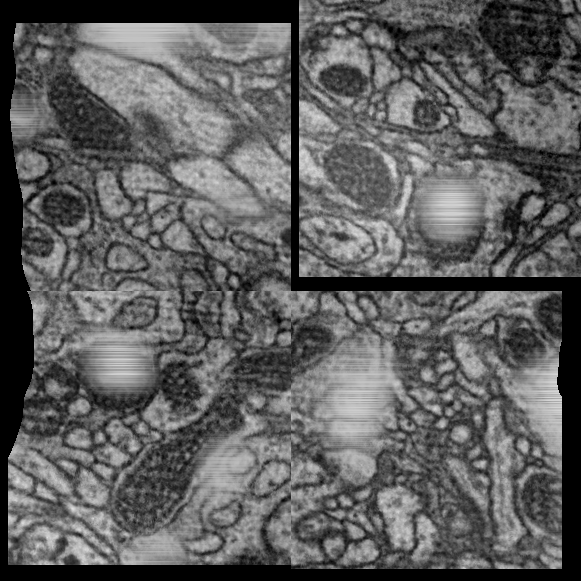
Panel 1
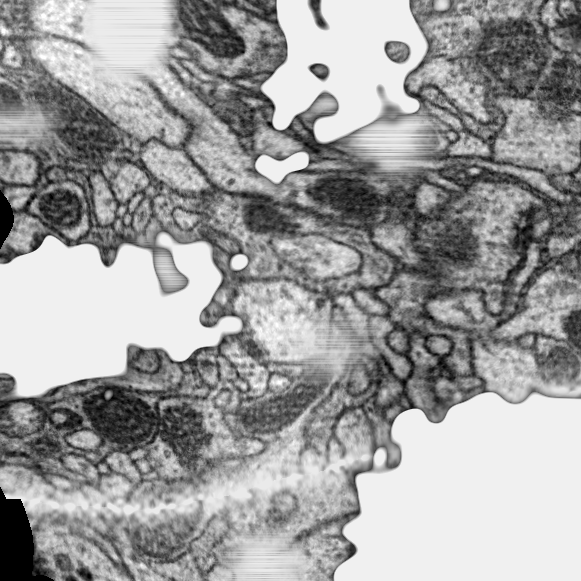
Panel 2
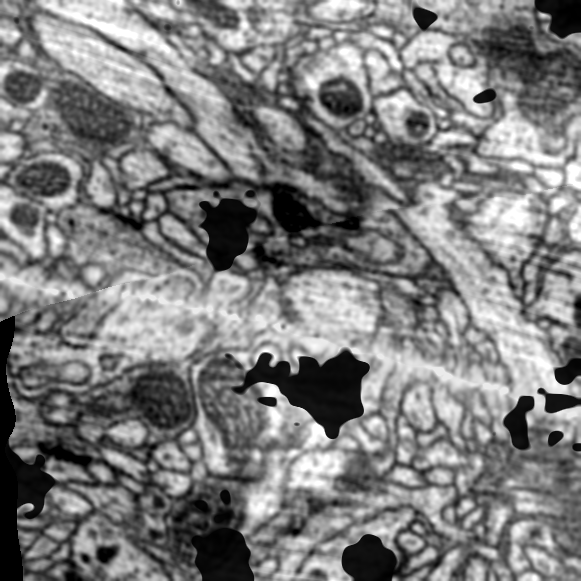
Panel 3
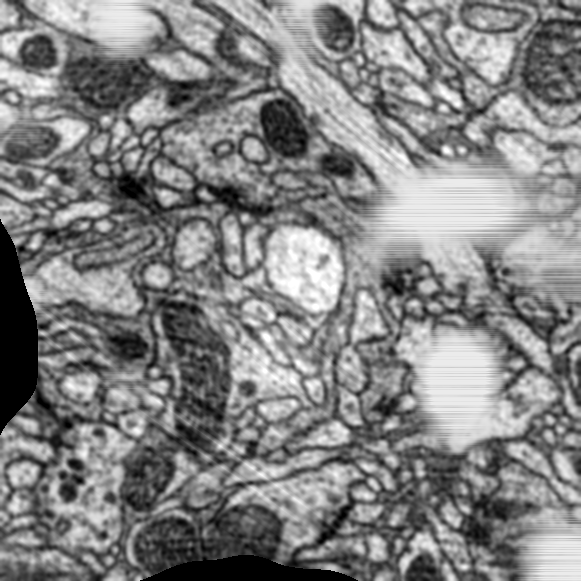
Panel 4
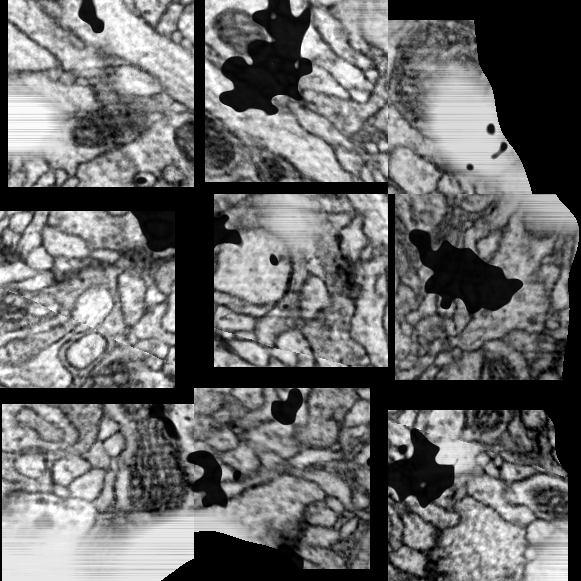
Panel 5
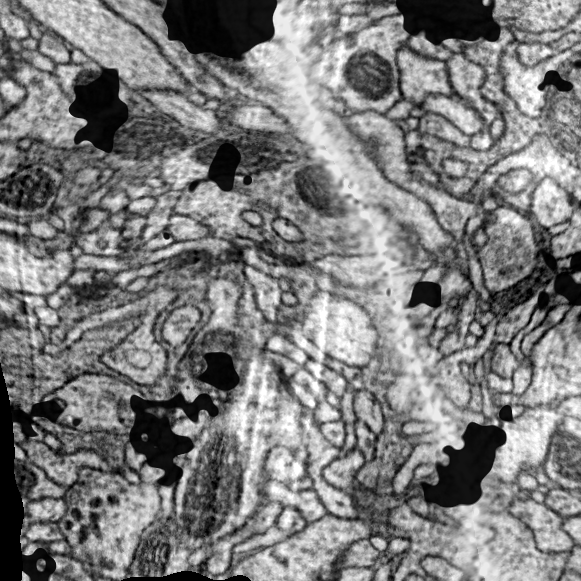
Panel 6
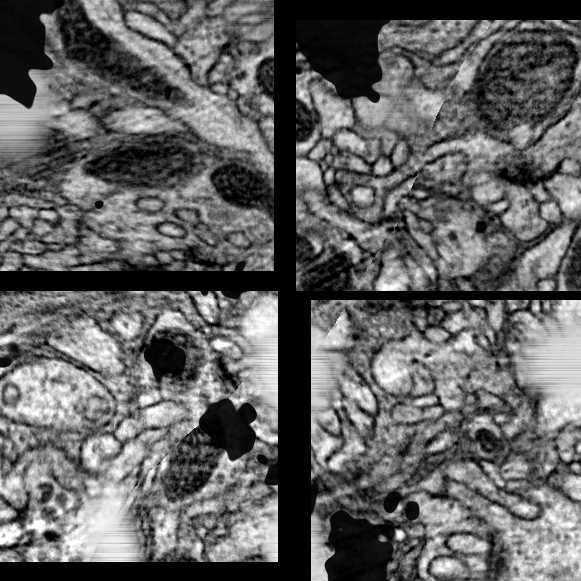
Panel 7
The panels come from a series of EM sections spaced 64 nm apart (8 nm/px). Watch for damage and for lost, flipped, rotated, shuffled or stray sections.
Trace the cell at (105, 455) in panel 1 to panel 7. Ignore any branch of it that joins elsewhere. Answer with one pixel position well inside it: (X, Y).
(132, 454)

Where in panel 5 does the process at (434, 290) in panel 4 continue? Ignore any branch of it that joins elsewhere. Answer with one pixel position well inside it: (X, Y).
(368, 327)

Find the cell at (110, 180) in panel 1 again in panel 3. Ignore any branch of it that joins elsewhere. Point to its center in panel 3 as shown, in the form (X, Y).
(100, 189)

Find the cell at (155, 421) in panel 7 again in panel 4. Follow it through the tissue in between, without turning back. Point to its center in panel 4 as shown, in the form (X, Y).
(160, 387)

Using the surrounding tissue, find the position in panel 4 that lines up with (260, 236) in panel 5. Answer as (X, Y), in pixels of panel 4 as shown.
(312, 239)

